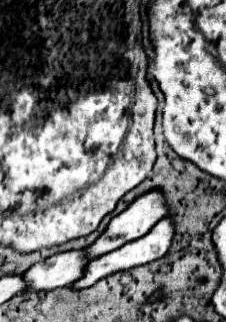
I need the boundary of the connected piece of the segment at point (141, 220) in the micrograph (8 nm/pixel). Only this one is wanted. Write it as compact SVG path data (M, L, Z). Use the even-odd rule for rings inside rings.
M152 190L148 194L142 194L136 198L124 212L112 218L106 232L86 250L92 254L92 258L108 254L126 242L138 240L144 234L152 230L156 222L160 222L164 216L168 216L168 204L160 190Z

